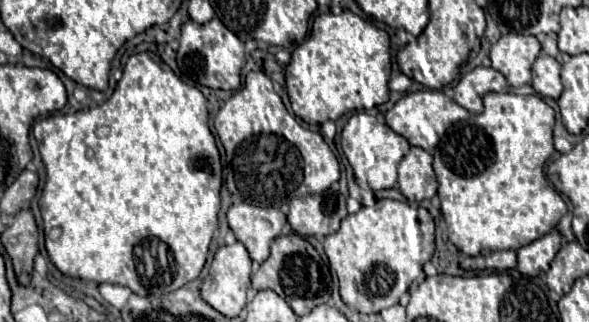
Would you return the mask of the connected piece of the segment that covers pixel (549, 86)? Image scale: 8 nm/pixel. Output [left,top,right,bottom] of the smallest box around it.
[532,54,562,98]

